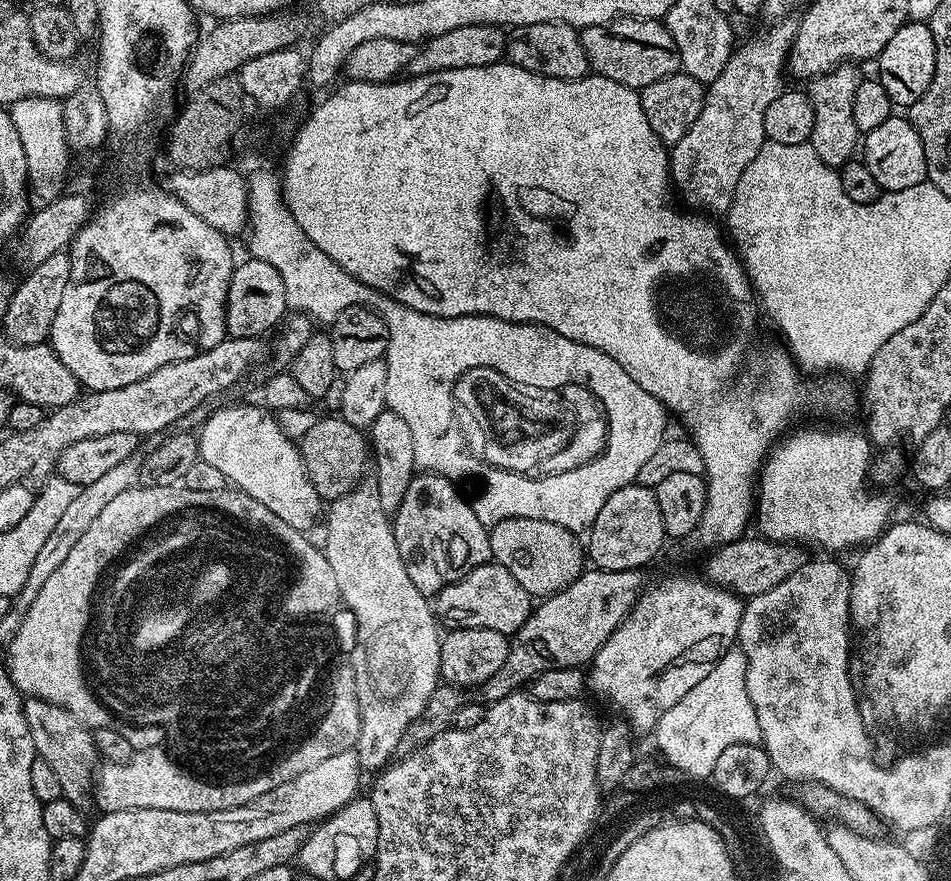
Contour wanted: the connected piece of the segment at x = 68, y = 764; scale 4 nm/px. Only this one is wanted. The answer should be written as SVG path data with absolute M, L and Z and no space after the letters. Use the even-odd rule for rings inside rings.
M25 699L24 717L26 726L30 728L30 738L36 747L37 757L44 760L50 770L54 770L58 782L62 785L63 799L77 806L84 806L87 800L89 803L90 781L98 764L92 732L85 728L82 722L78 722L68 710L62 710L62 706L54 706L45 700Z

